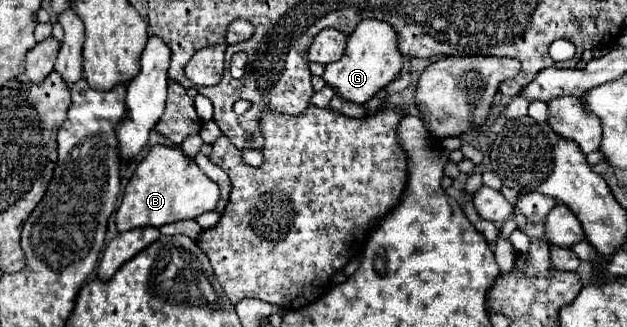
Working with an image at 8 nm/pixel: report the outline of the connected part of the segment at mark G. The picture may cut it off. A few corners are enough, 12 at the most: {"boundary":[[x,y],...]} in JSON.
{"boundary":[[363,20],[323,80],[365,104],[403,68],[393,26]]}

